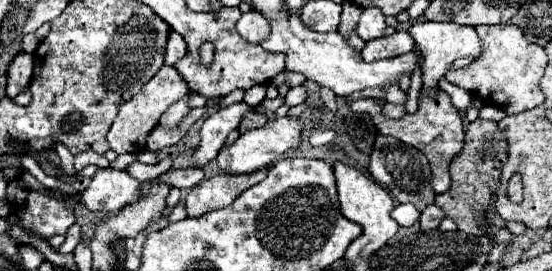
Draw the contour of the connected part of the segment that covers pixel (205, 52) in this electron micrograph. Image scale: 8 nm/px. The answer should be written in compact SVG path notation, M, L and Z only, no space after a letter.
M205 41L201 47L199 47L199 63L209 67L213 63L213 43Z

